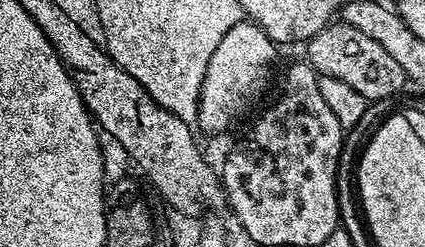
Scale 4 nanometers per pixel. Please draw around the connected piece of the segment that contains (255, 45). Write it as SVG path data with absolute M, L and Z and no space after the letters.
M250 20L239 22L229 32L225 32L225 40L217 44L217 52L213 52L213 60L209 60L209 68L201 84L197 119L200 131L203 129L211 134L219 134L229 129L242 114L250 112L251 105L267 86L267 73L271 70L275 50L276 43Z

